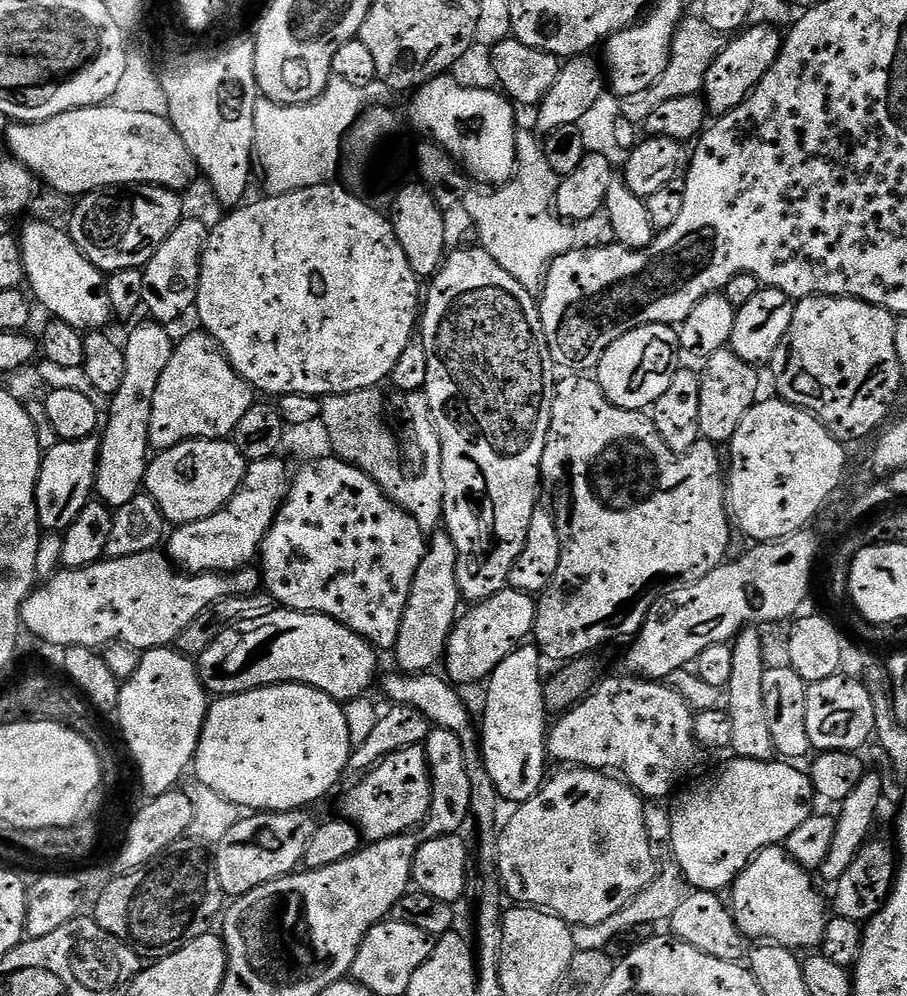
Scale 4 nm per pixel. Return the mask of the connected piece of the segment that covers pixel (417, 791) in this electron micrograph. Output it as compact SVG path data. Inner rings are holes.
M419 744L403 748L400 752L379 760L374 767L369 768L357 780L360 781L353 788L345 790L344 797L340 800L338 816L339 819L349 820L360 831L365 841L377 844L386 838L394 838L404 832L419 829L432 811L432 775L428 769L428 759L424 749Z

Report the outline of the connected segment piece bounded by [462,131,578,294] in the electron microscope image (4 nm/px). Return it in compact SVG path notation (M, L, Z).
M521 131L516 138L516 173L511 180L495 190L469 190L462 205L462 212L476 223L479 247L485 248L514 282L522 282L533 294L543 289L549 266L578 244L575 227L554 211L560 182L561 177L546 162L543 143Z

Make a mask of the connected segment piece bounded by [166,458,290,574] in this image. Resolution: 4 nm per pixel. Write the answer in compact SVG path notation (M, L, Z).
M280 458L251 461L244 471L240 489L222 510L210 514L210 518L198 518L198 522L179 525L173 531L176 533L167 537L166 552L172 563L188 574L227 574L238 568L249 567L257 559L264 535L270 530L281 504L284 503L289 483L290 468L288 472Z

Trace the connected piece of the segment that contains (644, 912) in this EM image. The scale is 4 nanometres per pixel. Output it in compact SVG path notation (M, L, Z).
M657 845L654 851L659 862L656 877L629 904L622 906L622 910L618 910L618 914L610 914L610 918L606 918L606 922L598 922L594 926L576 926L572 928L572 937L577 952L582 950L604 950L606 942L610 942L610 938L622 934L622 930L630 930L630 926L646 926L647 924L659 926L663 920L664 923L671 921L674 910L678 910L678 906L682 906L682 902L686 902L690 885L682 874L681 867L678 866L671 849L668 849L665 845L664 847Z

